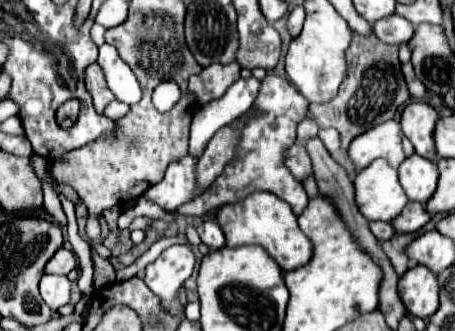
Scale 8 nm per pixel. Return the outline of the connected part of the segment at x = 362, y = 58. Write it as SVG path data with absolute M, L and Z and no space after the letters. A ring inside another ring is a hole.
M352 31L352 43L348 47L346 61L348 61L348 69L340 85L338 97L322 105L310 105L306 115L308 119L314 119L318 127L338 129L342 135L342 149L348 149L350 141L360 133L388 119L394 119L398 107L410 99L406 79L402 75L400 61L398 61L398 47L382 43L380 39L374 37L374 31L370 31L370 35L360 35Z

